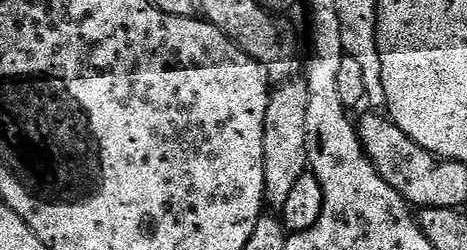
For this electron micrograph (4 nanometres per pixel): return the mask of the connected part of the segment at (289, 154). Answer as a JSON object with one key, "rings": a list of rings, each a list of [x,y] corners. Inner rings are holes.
{"rings":[[[289,79],[277,84],[271,90],[268,106],[266,107],[266,127],[262,135],[262,155],[264,156],[264,204],[283,210],[286,199],[290,196],[290,190],[302,179],[304,173],[309,172],[308,148],[306,147],[306,83],[303,79]]]}

